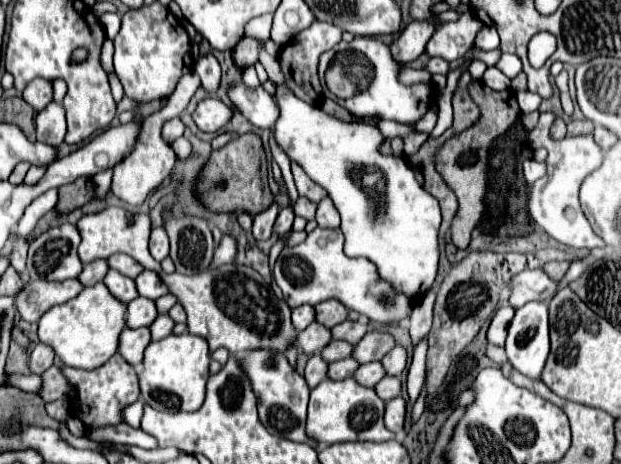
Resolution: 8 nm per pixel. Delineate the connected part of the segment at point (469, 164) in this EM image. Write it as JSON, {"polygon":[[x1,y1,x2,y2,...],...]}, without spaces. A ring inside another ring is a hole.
{"polygon":[[474,80,474,82,470,82,468,92,470,92,472,100,480,108,480,118,476,120,474,126,470,126,462,134,456,134,450,140,446,140,440,146,440,150,436,152,436,156,434,156,434,164,436,164,438,174,444,178,444,182,450,186,450,190,458,198,458,212,456,212,456,216,452,220,452,228,450,228,452,244,456,248,466,248,470,244,470,232,480,222,482,212,484,212,484,192,486,192,486,172,488,172,488,146,492,144,492,140,496,136,504,134,514,124,514,120,520,114,520,108,514,102,514,96,512,96,510,90,494,92,488,86,484,86,480,80]]}

